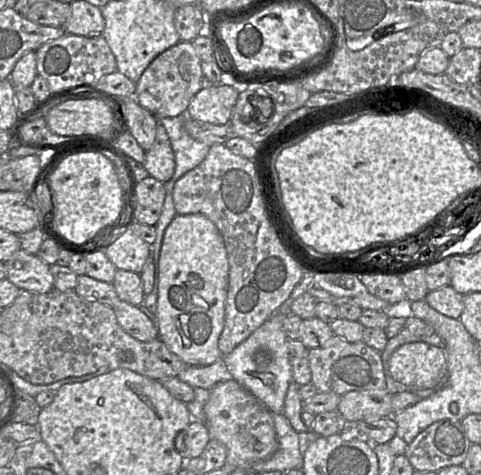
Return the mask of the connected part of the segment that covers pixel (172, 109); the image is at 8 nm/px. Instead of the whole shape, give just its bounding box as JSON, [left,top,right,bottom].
[134,42,209,118]

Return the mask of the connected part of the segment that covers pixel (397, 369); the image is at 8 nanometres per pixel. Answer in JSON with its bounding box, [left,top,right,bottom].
[387,342,447,389]

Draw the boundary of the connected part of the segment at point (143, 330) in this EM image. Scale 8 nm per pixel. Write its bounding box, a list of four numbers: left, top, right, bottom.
[112,300,158,342]

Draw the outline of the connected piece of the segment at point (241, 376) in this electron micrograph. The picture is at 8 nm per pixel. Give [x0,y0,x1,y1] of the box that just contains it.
[222,312,294,414]

